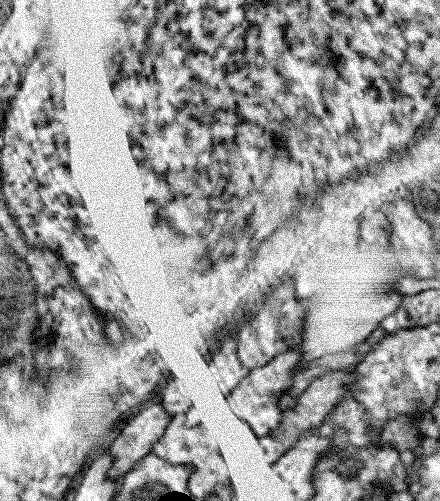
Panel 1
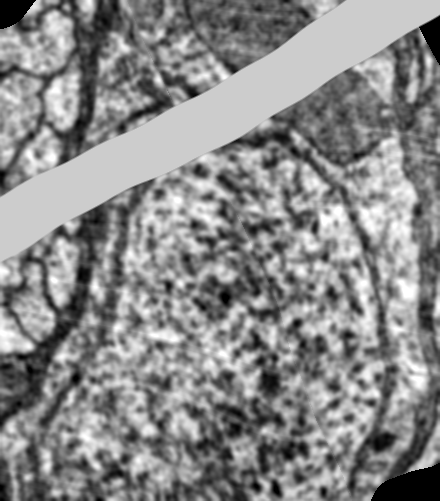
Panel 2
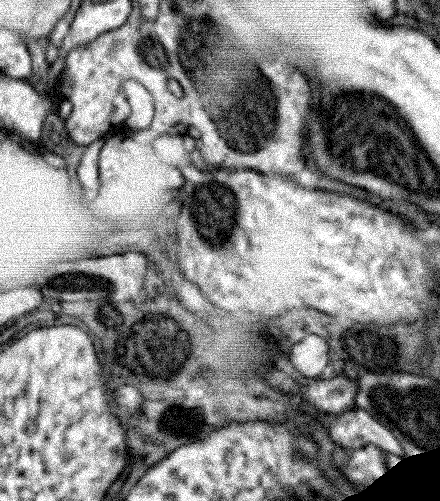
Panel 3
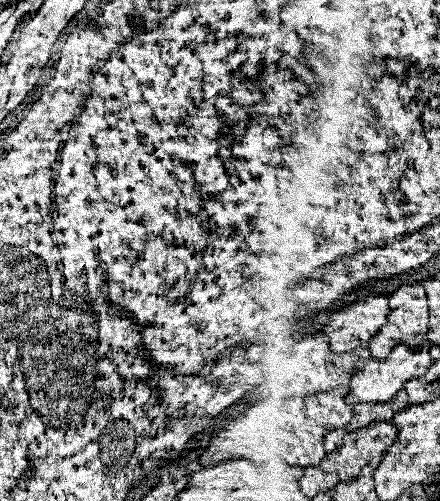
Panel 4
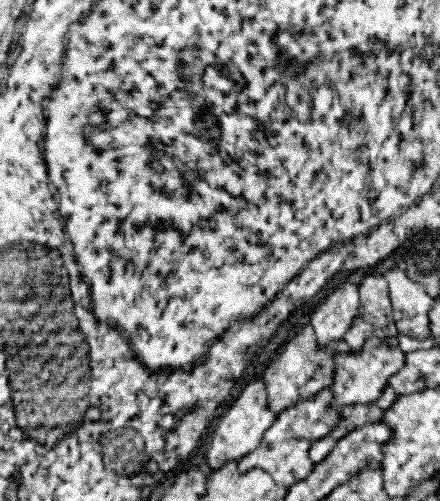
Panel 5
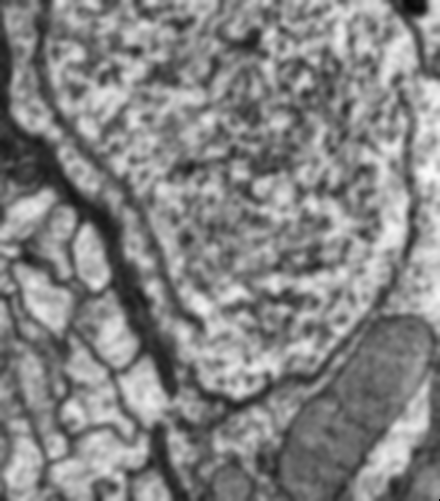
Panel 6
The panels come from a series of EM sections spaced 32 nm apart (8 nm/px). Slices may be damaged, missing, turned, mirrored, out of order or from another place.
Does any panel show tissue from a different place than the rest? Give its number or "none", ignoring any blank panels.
3

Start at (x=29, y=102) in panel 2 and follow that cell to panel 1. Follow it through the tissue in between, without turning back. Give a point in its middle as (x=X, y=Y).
(x=253, y=401)

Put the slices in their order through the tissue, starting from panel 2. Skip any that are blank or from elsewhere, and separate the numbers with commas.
2, 4, 5, 6, 1

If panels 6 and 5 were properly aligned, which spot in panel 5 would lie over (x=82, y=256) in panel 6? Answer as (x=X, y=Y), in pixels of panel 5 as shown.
(x=343, y=314)

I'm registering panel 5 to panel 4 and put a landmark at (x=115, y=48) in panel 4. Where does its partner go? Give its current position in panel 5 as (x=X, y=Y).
(x=92, y=4)

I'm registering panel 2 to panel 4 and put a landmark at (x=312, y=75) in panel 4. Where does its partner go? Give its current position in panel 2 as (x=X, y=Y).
(x=229, y=479)

